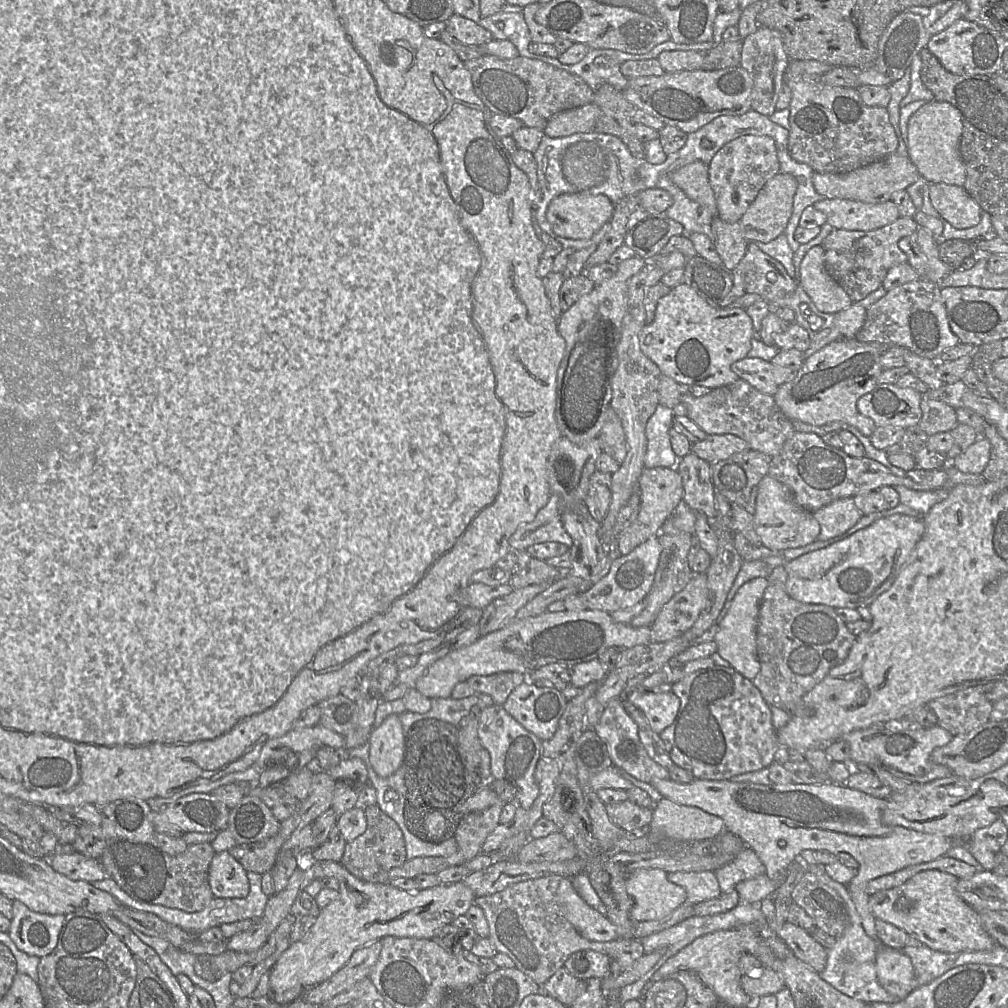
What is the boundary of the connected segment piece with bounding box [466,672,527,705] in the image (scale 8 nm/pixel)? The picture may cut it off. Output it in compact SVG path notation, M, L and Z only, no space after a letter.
M499 672L491 675L474 675L466 682L476 694L487 694L491 696L494 704L502 705L509 694L527 677L519 672Z

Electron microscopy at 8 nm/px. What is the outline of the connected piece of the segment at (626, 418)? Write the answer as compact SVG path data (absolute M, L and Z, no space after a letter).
M654 263L646 265L628 281L626 313L622 322L622 332L616 347L618 367L612 377L612 399L610 407L621 420L626 443L627 455L619 469L611 474L611 503L608 512L599 525L598 535L604 545L614 545L613 527L620 509L625 506L635 488L637 488L644 466L647 448L645 428L647 421L659 405L659 382L661 371L640 349L639 334L645 323L644 299L648 290L660 282L665 272Z

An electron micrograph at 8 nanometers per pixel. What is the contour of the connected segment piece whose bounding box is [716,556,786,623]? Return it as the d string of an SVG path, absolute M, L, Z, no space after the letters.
M769 556L760 560L743 561L741 568L730 588L723 608L716 619L716 623L720 623L727 614L731 602L738 589L747 581L757 577L767 578L773 569L779 565L785 565L786 560L780 556Z

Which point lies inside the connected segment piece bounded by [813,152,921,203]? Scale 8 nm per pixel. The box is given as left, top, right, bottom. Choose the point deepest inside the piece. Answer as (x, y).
(875, 183)

